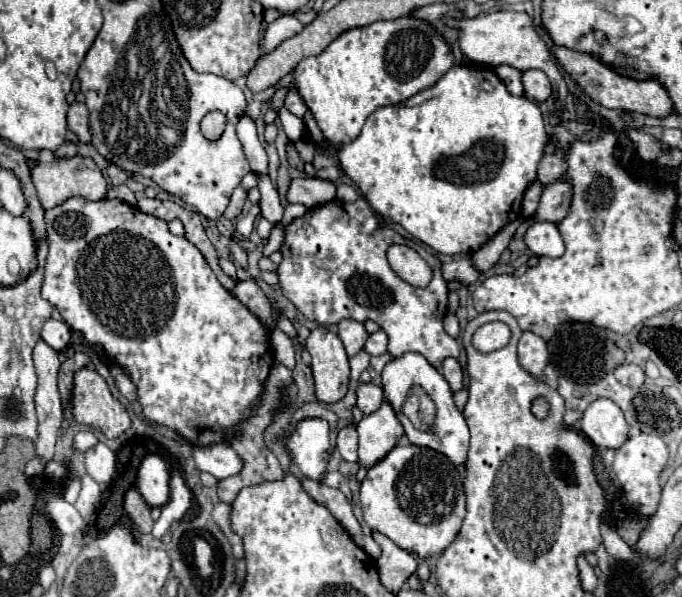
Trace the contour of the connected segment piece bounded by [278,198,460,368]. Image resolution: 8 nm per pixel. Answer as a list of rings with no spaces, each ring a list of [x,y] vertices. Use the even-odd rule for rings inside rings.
[[[364,198],[352,204],[328,202],[310,208],[286,228],[280,252],[284,256],[278,266],[280,288],[308,320],[316,320],[318,324],[338,324],[344,318],[358,322],[374,320],[388,336],[387,351],[392,358],[416,352],[434,368],[442,368],[446,358],[460,356],[460,344],[448,336],[442,326],[448,284],[440,274],[440,260],[414,240],[406,240],[396,230],[380,224]],[[392,244],[410,246],[428,262],[434,270],[434,278],[426,288],[410,286],[390,268],[386,250]]]

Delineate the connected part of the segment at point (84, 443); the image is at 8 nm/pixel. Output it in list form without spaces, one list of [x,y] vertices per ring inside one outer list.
[[[90,430],[78,432],[78,434],[74,436],[74,448],[80,450],[80,452],[86,452],[86,450],[92,448],[94,444],[96,444],[96,436],[94,436],[94,432],[90,432]]]

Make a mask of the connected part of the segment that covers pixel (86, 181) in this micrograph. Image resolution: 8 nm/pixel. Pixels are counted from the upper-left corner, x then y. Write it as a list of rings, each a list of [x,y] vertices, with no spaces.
[[[40,150],[40,158],[32,170],[32,182],[38,190],[38,198],[46,210],[62,204],[72,196],[82,196],[86,200],[102,200],[108,192],[108,182],[102,170],[92,158],[74,156],[74,158],[56,158],[50,150]]]

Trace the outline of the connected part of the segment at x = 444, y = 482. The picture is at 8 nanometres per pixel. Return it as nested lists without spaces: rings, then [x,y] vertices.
[[[410,444],[392,448],[382,460],[378,460],[372,468],[368,468],[366,478],[362,480],[360,486],[360,506],[368,528],[382,532],[402,550],[426,558],[442,552],[454,542],[466,514],[466,496],[460,480],[460,470],[444,454]]]

